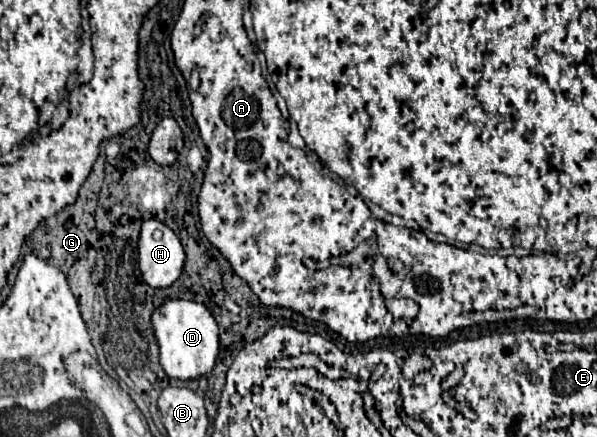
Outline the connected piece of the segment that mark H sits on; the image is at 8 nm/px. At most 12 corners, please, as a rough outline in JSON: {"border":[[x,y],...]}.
{"border":[[145,220],[139,270],[153,288],[171,286],[185,262],[175,232]]}

